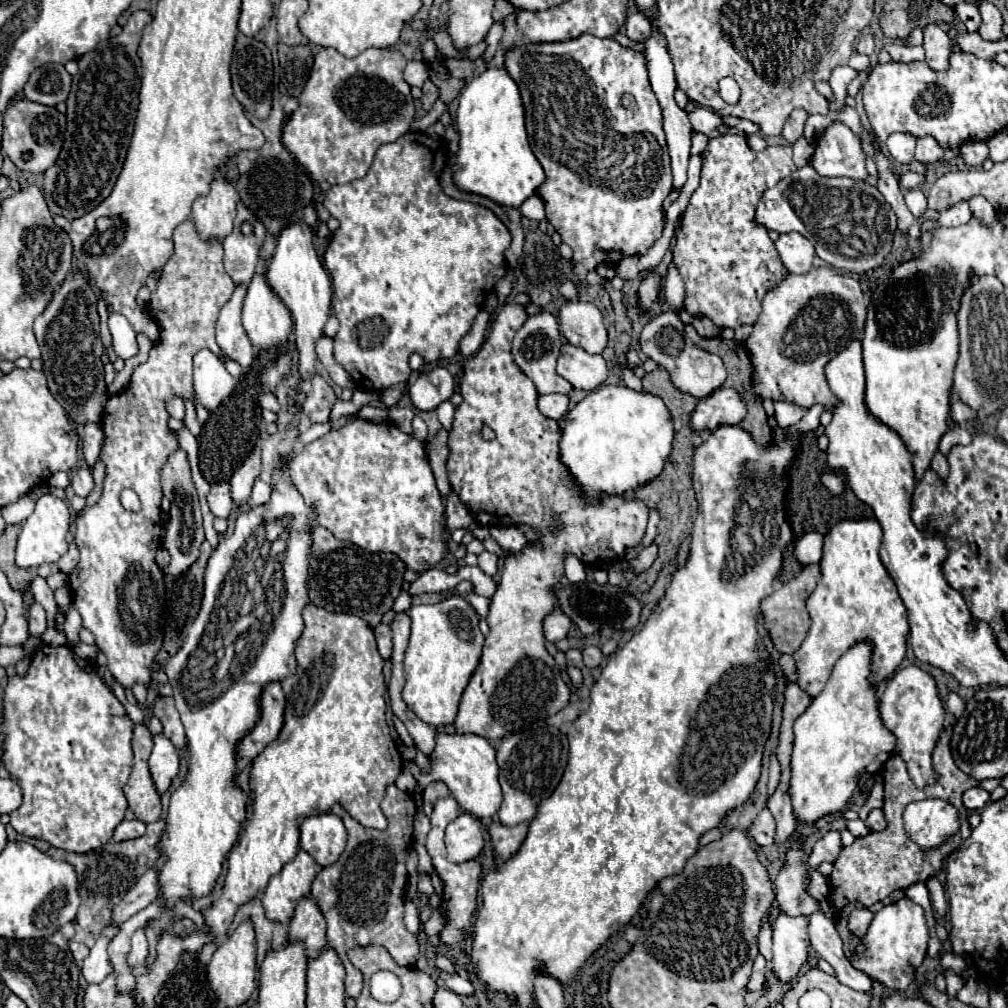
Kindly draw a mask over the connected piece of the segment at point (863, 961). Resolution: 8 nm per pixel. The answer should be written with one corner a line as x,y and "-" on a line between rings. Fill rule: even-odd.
903,897
897,903
885,905
879,913
875,913
867,933
855,945
855,951
849,957
849,961
855,969
865,973
873,981
879,981
887,989
905,991
915,979
917,965
921,965
925,959
927,943
929,943
929,927
925,911
909,897

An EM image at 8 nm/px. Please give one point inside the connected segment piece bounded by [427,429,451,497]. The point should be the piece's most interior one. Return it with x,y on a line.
437,451

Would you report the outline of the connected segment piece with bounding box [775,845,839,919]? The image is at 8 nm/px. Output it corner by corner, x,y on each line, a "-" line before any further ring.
791,847
787,851
787,865
781,869
781,873
775,879
775,895
777,895
777,907
781,915
797,917
807,911
811,913
825,913
829,919
837,919
837,909
831,901
815,901
805,891
807,883
807,865
803,863
803,851
801,847

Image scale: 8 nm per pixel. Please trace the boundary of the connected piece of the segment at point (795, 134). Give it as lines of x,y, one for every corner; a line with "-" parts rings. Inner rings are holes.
795,109
791,115
789,115
789,119
787,119
787,123
785,123
785,127
783,127
783,139
787,141
787,143
795,143
801,135
803,135
803,125
805,125
805,119
809,117
809,113
807,111
803,111
803,109

